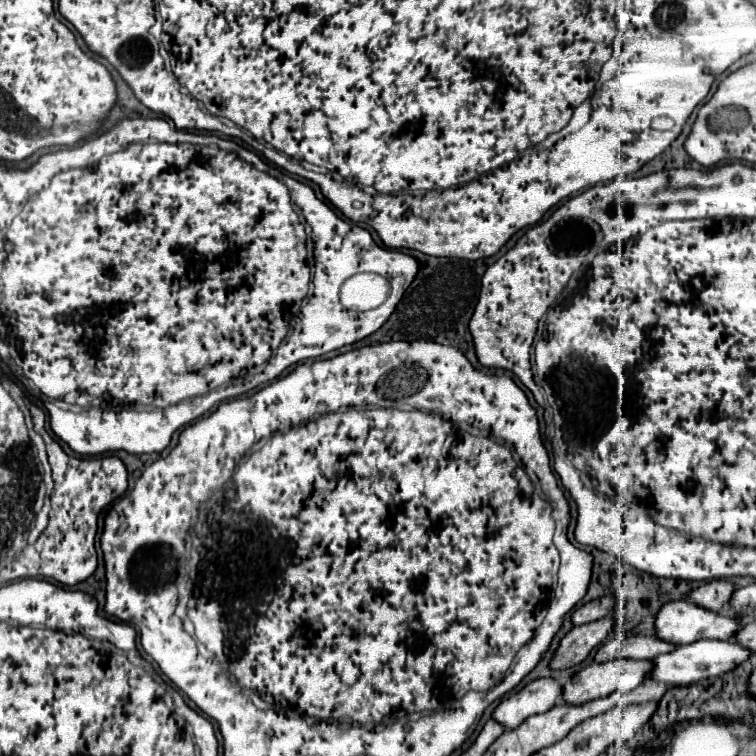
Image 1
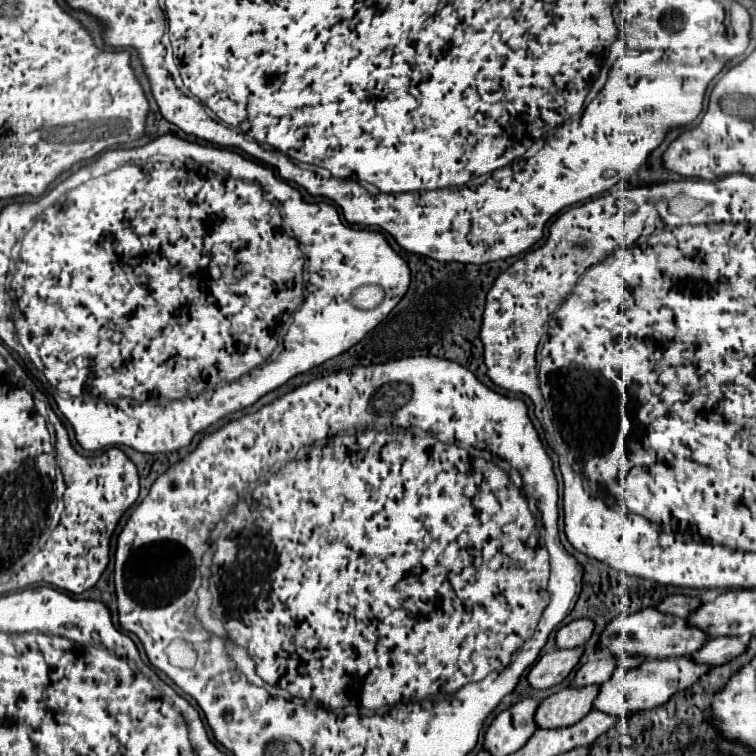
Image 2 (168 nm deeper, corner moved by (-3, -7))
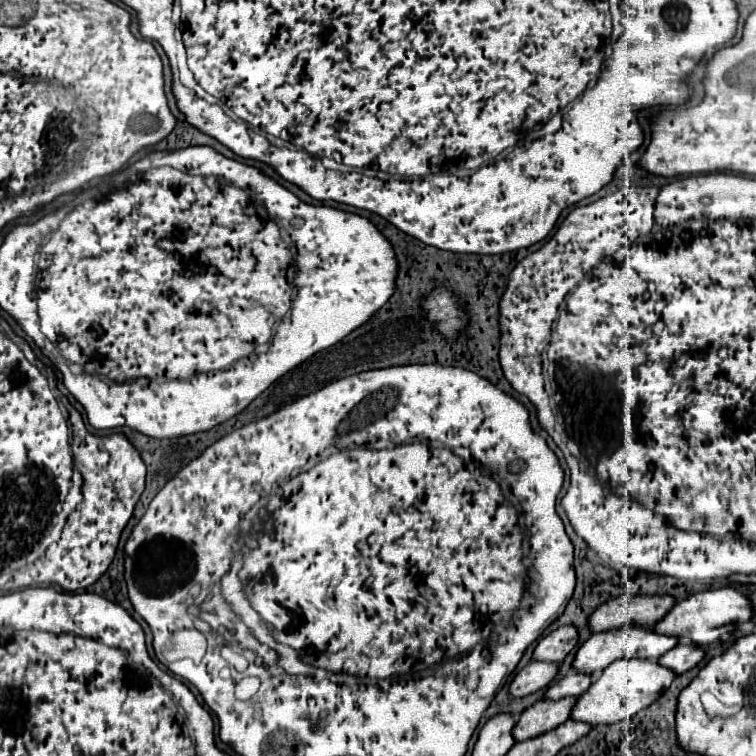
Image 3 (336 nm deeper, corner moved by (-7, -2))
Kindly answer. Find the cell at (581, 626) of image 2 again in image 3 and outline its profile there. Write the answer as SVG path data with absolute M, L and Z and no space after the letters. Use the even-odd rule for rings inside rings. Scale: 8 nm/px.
M561 626L539 640L531 658L535 662L555 662L557 664L565 660L565 656L575 648L575 644L577 644L577 630L573 626Z

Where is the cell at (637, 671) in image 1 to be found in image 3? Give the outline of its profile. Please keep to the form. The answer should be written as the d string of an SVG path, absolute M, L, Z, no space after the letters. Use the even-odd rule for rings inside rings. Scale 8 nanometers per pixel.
M563 698L559 702L547 702L547 700L535 702L531 708L519 714L517 724L513 726L515 742L523 742L557 728L559 724L569 720L569 710L573 704L575 698Z

